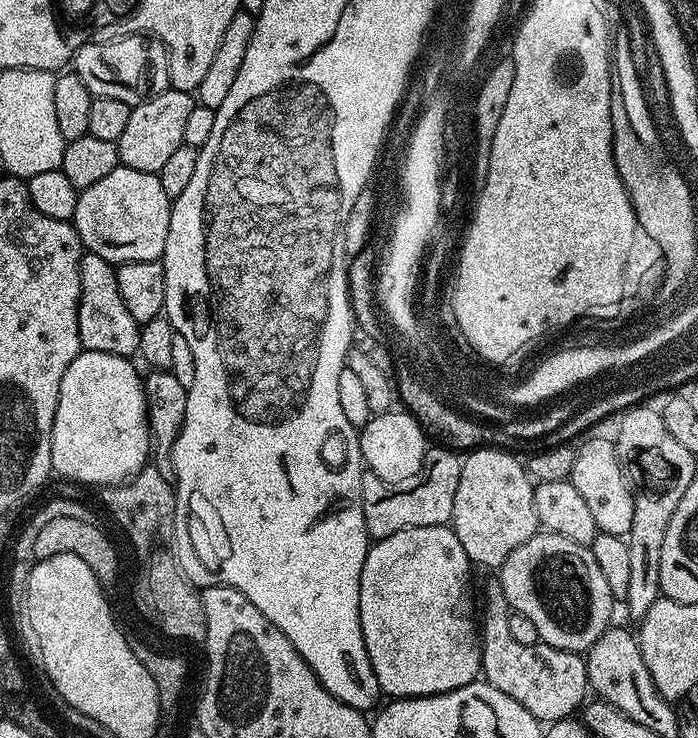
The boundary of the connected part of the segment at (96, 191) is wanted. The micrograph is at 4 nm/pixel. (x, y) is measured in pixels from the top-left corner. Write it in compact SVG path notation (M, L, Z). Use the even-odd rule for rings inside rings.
M123 166L110 170L106 178L94 182L94 186L83 189L76 197L76 209L71 223L80 236L80 243L85 249L109 260L112 265L119 266L143 260L160 260L166 246L166 234L170 230L170 214L172 200L162 190L159 175L154 172L143 172Z

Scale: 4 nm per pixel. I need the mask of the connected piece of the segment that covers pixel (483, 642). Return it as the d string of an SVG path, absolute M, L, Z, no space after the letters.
M492 582L484 592L484 612L482 608L482 623L478 628L483 679L490 686L502 690L502 694L510 694L510 698L514 698L518 706L530 710L530 714L534 714L538 721L569 719L585 703L584 695L589 695L590 692L589 665L584 664L585 657L579 652L551 648L543 642L525 646L510 635L509 615L510 609L504 592L499 583Z

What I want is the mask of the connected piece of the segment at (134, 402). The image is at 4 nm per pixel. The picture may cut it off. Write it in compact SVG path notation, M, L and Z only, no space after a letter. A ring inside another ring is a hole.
M81 351L70 362L66 374L62 378L60 387L60 397L56 407L56 417L52 427L52 470L58 477L65 476L68 480L77 480L80 484L100 484L99 486L109 486L112 484L122 484L125 480L131 480L136 473L143 470L150 460L150 431L148 422L148 401L144 390L144 381L141 373L136 373L133 361L126 356L115 356L114 354L102 354L101 352Z

